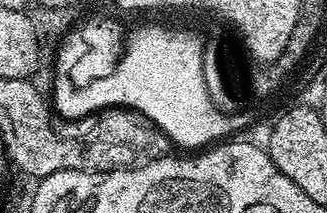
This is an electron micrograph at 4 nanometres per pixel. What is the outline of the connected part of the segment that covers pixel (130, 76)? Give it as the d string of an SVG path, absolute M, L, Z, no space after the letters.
M168 27L162 37L150 37L150 41L154 41L154 45L138 41L134 49L128 49L130 57L120 59L118 73L113 72L110 80L102 79L94 97L82 97L82 109L78 109L78 114L85 117L87 113L107 107L136 109L154 122L173 144L175 141L183 145L186 151L198 151L237 134L234 132L242 125L238 115L222 112L209 98L200 41L190 33L177 33L174 27Z

